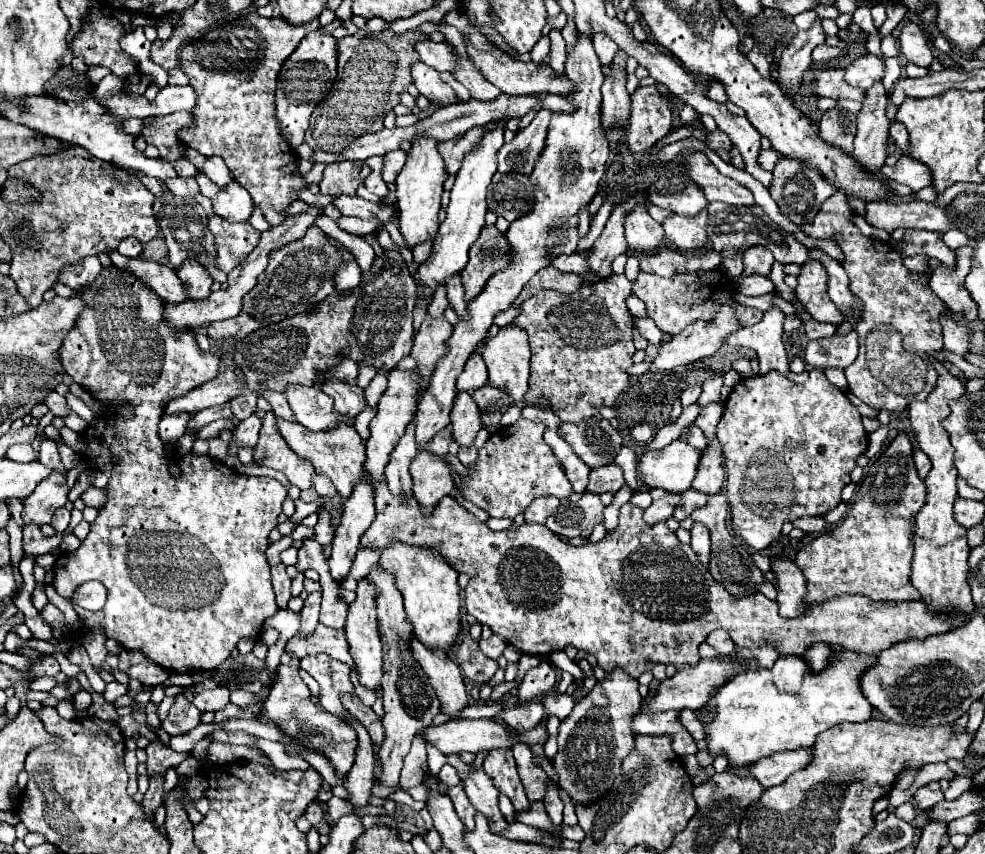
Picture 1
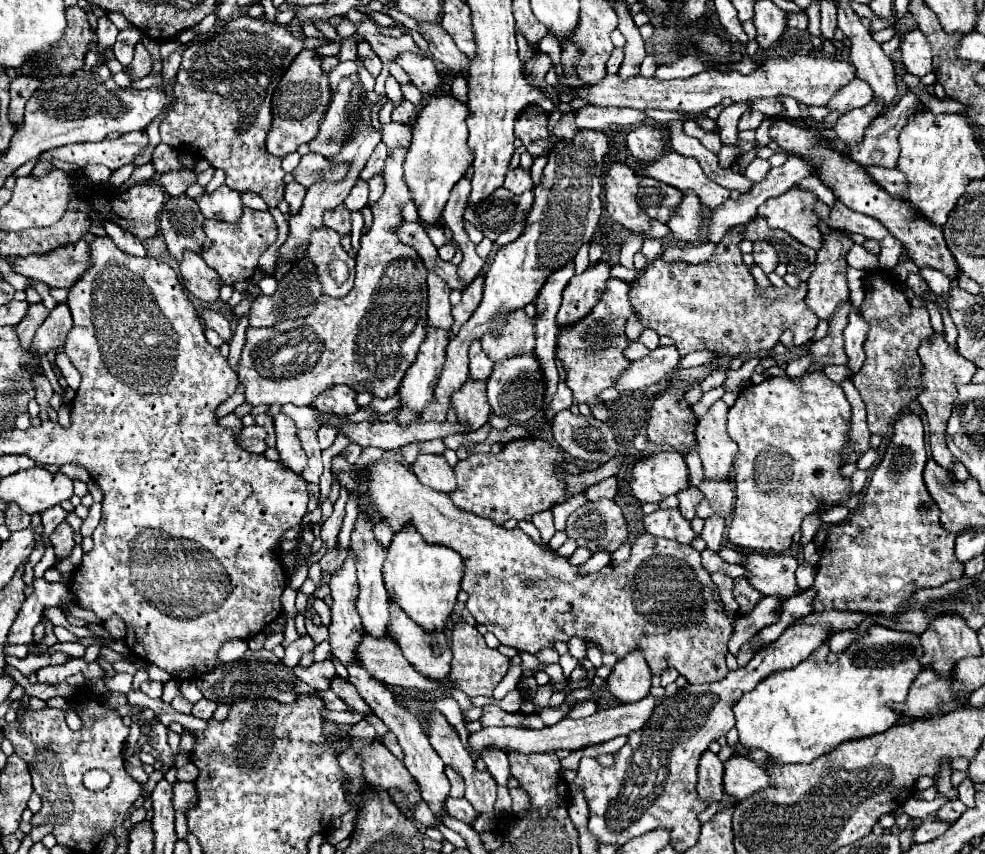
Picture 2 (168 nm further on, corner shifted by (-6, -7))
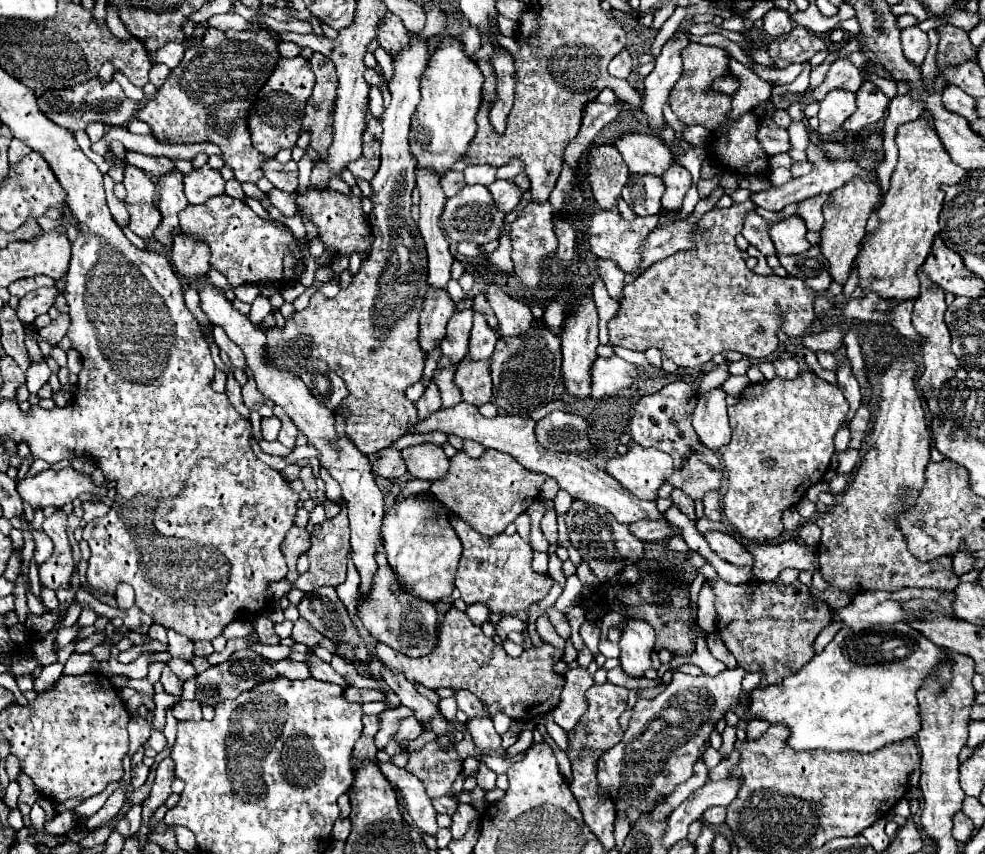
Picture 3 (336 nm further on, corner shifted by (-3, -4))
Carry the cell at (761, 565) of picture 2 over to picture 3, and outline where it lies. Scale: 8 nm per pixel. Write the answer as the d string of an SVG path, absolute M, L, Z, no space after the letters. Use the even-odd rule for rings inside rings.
M709 531L709 533L705 533L705 539L711 545L711 549L721 559L725 559L727 563L737 565L737 567L749 567L749 569L753 569L755 557L735 537L731 537L727 533L719 533L719 531Z

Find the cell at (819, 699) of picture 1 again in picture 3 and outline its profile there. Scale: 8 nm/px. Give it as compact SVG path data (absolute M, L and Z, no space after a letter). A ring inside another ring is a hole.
M897 623L891 627L871 627L853 633L851 629L841 629L833 641L815 655L805 667L791 673L777 685L755 687L749 693L747 713L769 725L785 725L791 735L787 745L795 751L857 751L871 753L887 743L913 737L919 731L921 719L917 713L915 693L927 675L937 673L941 683L949 683L951 671L945 653L931 643L925 635L911 629L907 623Z

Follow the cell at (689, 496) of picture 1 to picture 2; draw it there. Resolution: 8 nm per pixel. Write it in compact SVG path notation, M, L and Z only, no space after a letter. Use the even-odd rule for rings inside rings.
M686 488L686 490L678 492L676 496L678 496L678 500L680 500L680 508L678 508L678 510L682 512L682 516L684 516L686 520L692 520L692 518L696 516L696 506L698 506L700 500L702 500L700 490L696 490L696 488Z

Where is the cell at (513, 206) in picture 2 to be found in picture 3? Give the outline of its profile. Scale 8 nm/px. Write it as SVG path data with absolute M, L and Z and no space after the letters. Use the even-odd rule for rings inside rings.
M465 185L455 197L447 199L445 211L441 215L441 225L447 237L453 241L473 241L473 243L489 243L499 237L503 227L503 213L493 205L493 197L489 197L489 189L485 185Z

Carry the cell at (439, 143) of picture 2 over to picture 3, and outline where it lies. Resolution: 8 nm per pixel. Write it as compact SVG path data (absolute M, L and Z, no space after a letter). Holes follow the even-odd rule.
M451 37L441 39L437 53L429 59L427 69L421 75L421 103L417 105L411 121L409 145L419 169L447 173L465 157L477 133L475 117L481 105L481 85L483 73L469 57L463 55L463 45Z

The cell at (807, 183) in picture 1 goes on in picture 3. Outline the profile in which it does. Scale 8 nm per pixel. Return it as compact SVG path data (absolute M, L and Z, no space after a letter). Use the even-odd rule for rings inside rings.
M785 217L777 223L769 223L769 235L775 243L777 253L803 253L811 247L811 243L805 239L805 223L797 217Z

